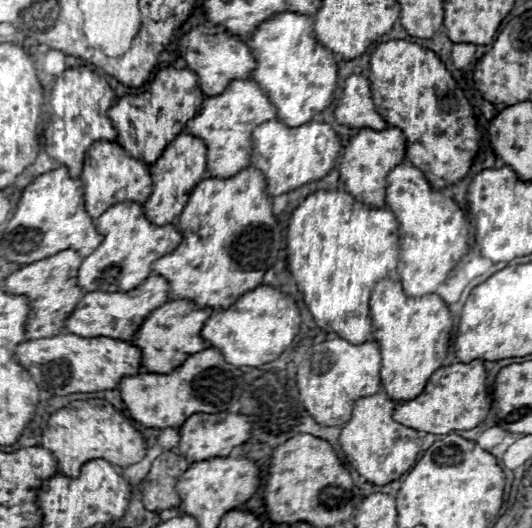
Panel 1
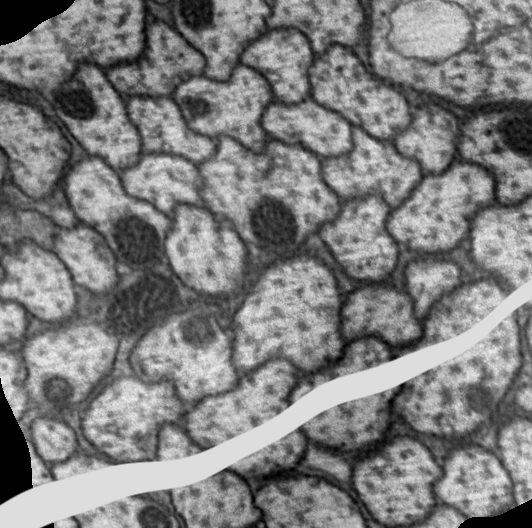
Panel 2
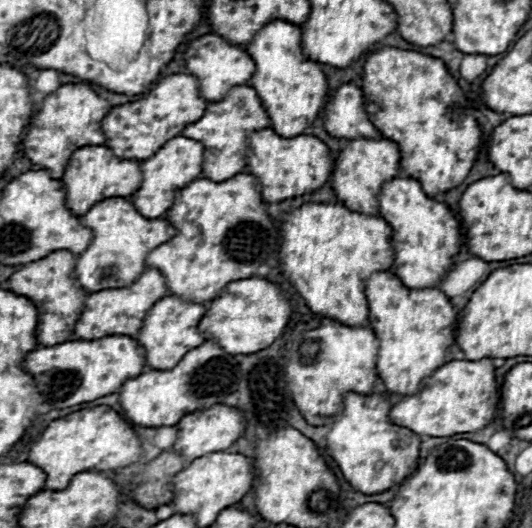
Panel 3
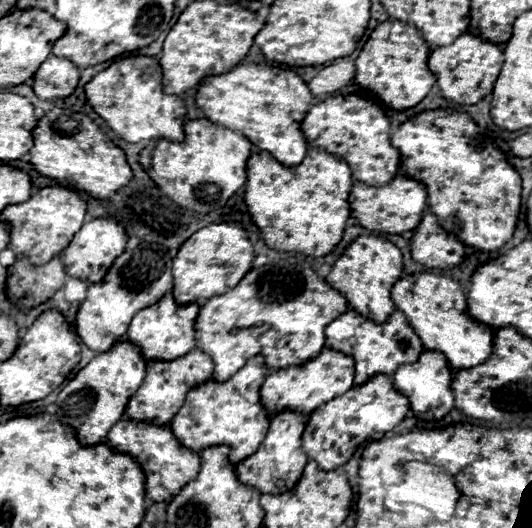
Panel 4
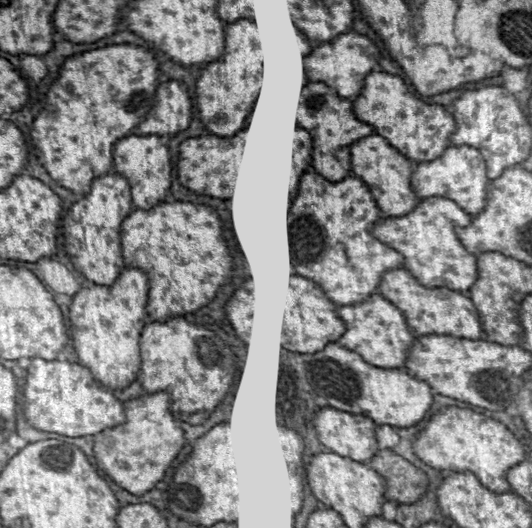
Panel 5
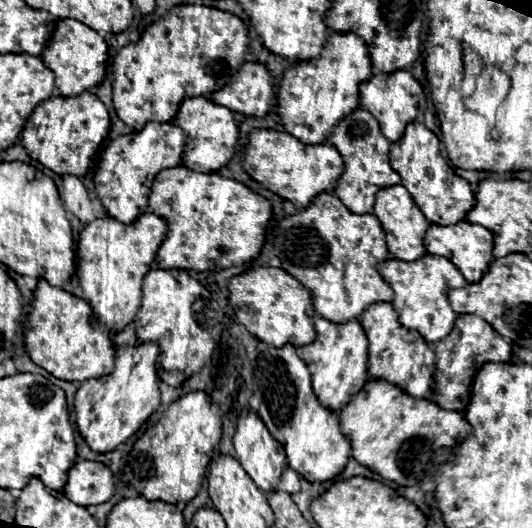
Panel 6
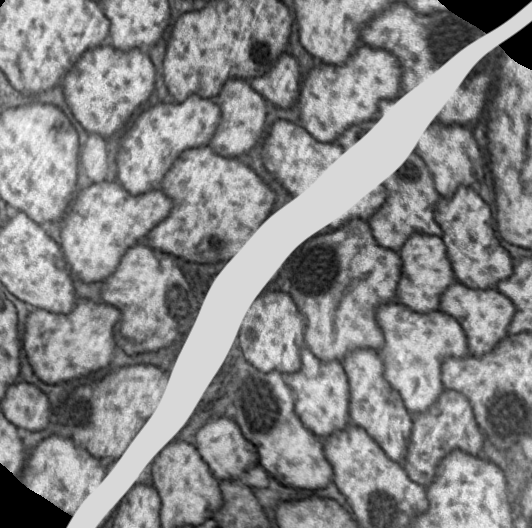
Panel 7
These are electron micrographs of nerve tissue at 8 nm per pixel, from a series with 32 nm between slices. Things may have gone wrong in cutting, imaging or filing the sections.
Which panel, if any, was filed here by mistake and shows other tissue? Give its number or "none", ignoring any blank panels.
none

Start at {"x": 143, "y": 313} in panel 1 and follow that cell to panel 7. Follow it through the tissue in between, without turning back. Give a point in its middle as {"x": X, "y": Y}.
{"x": 377, "y": 408}

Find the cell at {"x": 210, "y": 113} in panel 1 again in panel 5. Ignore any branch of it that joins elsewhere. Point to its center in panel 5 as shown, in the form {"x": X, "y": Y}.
{"x": 329, "y": 120}

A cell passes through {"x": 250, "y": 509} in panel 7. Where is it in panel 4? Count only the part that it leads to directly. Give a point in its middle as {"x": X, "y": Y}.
{"x": 24, "y": 284}

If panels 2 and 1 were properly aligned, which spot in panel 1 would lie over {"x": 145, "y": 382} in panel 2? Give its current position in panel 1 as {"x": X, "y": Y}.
{"x": 348, "y": 418}

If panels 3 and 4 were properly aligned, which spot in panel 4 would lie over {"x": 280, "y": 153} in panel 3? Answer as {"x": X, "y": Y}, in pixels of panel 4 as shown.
{"x": 376, "y": 284}

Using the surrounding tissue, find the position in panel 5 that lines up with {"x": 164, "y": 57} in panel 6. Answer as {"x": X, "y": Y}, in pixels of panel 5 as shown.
{"x": 80, "y": 111}

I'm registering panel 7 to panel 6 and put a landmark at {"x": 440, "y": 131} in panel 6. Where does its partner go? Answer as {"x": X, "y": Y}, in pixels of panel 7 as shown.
{"x": 493, "y": 205}

